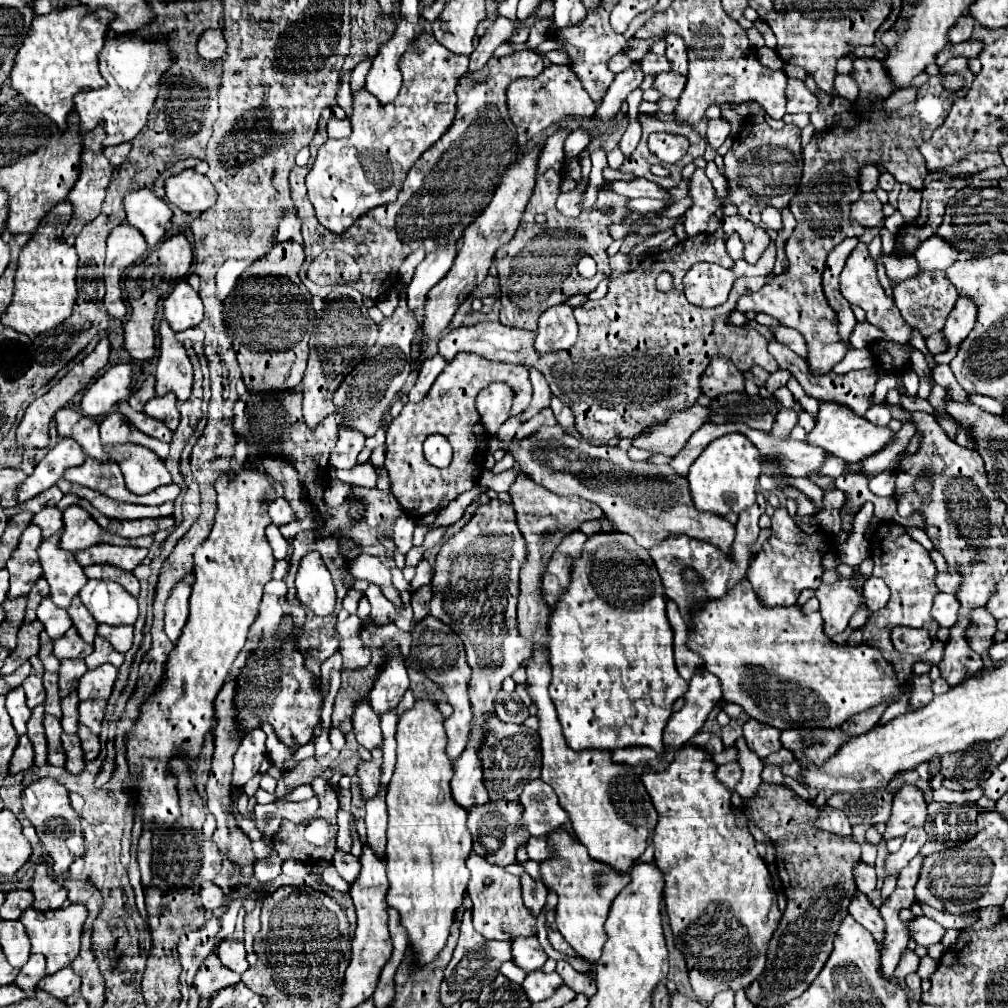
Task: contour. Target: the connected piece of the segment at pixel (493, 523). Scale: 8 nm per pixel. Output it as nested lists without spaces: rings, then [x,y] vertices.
[[[492,500],[480,506],[474,518],[456,536],[446,538],[432,576],[432,616],[448,624],[462,638],[466,660],[472,668],[468,696],[474,714],[474,728],[466,750],[454,762],[454,778],[450,784],[454,800],[466,810],[490,800],[482,780],[480,760],[480,746],[488,736],[486,718],[488,714],[494,714],[494,698],[502,686],[502,680],[512,676],[530,656],[530,642],[518,636],[516,622],[518,572],[524,560],[526,542],[516,526],[516,514],[512,506],[508,502]]]

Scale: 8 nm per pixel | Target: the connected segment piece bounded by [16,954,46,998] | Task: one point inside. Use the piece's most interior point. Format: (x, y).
(33, 970)

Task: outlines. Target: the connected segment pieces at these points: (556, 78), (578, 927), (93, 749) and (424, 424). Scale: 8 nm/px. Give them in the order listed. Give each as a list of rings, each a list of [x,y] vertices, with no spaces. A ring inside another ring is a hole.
[[[548,66],[536,78],[518,78],[512,80],[506,88],[508,114],[524,142],[528,142],[534,134],[548,128],[552,122],[560,122],[564,116],[592,116],[596,112],[596,102],[584,90],[580,78],[570,72],[570,66]]]
[[[558,836],[558,856],[540,864],[540,872],[544,882],[558,894],[556,926],[564,940],[580,958],[596,964],[604,946],[604,922],[608,918],[610,904],[620,890],[630,884],[630,872],[618,872],[602,862],[596,862],[580,842],[574,844],[574,840],[566,840],[566,836]]]
[[[80,724],[80,730],[78,730],[78,736],[82,740],[82,750],[84,750],[86,760],[98,758],[98,754],[100,754],[100,738],[96,734],[92,734],[90,728],[86,728],[82,724]]]
[[[458,354],[436,378],[428,394],[418,402],[408,402],[402,414],[390,424],[386,432],[386,470],[392,482],[392,494],[400,502],[402,510],[410,516],[426,516],[446,508],[462,492],[478,484],[480,472],[484,468],[484,458],[488,446],[488,434],[482,426],[482,418],[476,412],[476,394],[490,382],[504,382],[514,390],[514,406],[510,416],[520,414],[528,408],[532,400],[532,384],[528,378],[528,368],[514,368],[512,364],[490,362],[474,354]],[[444,434],[452,444],[454,458],[448,468],[434,468],[424,460],[422,444],[426,436]]]

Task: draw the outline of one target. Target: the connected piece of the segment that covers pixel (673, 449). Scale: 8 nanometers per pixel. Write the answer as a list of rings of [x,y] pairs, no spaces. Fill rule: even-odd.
[[[696,404],[688,410],[672,414],[662,424],[654,424],[650,428],[650,434],[642,434],[634,438],[634,446],[652,450],[656,454],[676,456],[678,452],[682,452],[690,436],[708,420],[710,420],[710,408]]]

